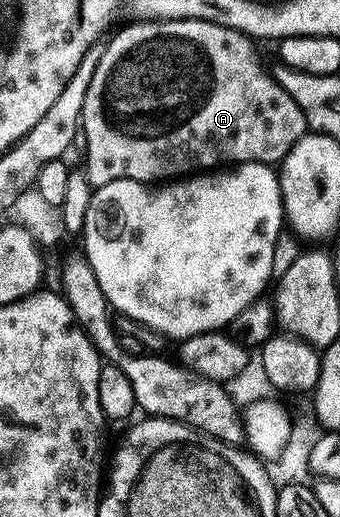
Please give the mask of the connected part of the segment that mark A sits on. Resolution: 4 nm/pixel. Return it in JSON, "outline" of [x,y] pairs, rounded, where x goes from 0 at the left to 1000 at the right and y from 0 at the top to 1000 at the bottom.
{"outline":[[[429,39],[421,43],[397,43],[379,54],[365,54],[329,79],[318,85],[318,95],[291,103],[294,118],[285,124],[285,132],[276,135],[274,149],[265,157],[262,172],[253,174],[250,201],[241,222],[241,271],[259,277],[259,325],[253,323],[253,338],[259,354],[274,366],[312,360],[324,352],[338,348],[409,348],[415,352],[494,352],[509,344],[541,344],[556,337],[585,335],[591,329],[635,329],[650,321],[703,321],[709,317],[782,317],[791,321],[812,321],[832,311],[844,302],[847,292],[868,282],[874,275],[909,253],[906,236],[888,213],[876,205],[876,197],[832,170],[832,166],[815,155],[815,149],[797,139],[788,141],[776,133],[776,124],[765,118],[765,108],[753,103],[756,87],[744,83],[732,72],[718,70],[706,62],[676,58],[665,50],[641,50],[629,43],[606,43],[603,39]]]}

